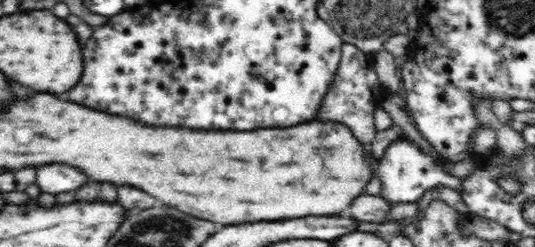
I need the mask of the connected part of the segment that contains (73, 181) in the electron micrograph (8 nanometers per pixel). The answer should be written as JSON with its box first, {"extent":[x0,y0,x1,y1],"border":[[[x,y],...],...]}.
{"extent":[37,164,87,194],"border":[[[47,164],[37,170],[37,186],[47,194],[73,192],[83,184],[87,184],[85,174],[67,164]]]}

